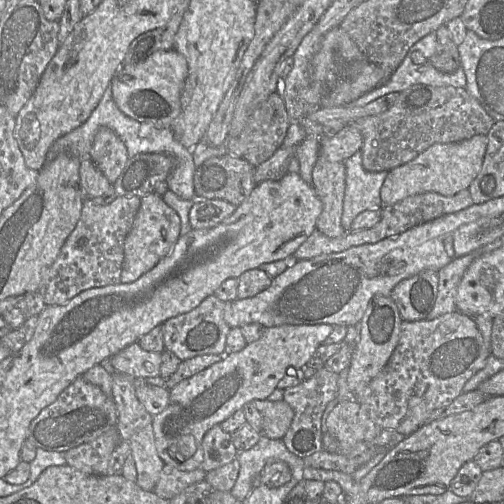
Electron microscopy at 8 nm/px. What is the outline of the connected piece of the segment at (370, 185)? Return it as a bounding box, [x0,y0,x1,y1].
[341,149,387,232]

